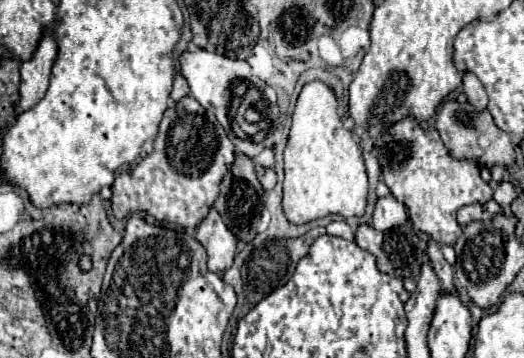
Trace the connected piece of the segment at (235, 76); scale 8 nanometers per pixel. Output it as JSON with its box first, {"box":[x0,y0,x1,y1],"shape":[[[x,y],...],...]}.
{"box":[181,49,277,137],"shape":[[[189,49],[183,57],[181,57],[181,73],[185,75],[189,87],[191,87],[191,95],[205,107],[205,109],[213,109],[217,115],[217,121],[223,125],[223,129],[229,133],[231,137],[231,125],[229,125],[229,105],[231,105],[231,97],[233,97],[233,87],[237,81],[249,81],[253,83],[263,97],[269,103],[271,115],[277,115],[277,93],[263,81],[259,81],[257,77],[251,75],[251,67],[247,61],[233,61],[229,57],[223,57],[219,53],[211,53],[205,49]]]}

